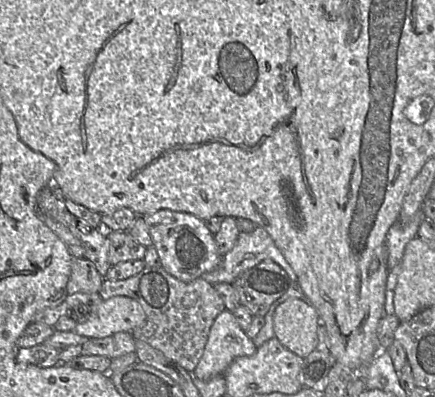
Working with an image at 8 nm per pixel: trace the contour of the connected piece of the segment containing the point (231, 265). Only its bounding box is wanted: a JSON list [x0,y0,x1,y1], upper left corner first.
[201,226,306,348]

